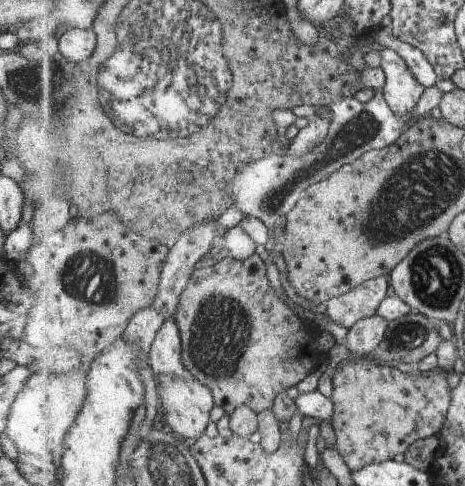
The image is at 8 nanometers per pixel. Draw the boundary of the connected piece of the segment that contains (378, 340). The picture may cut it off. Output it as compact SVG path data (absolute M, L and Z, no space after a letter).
M379 314L363 318L348 330L345 340L348 349L360 356L379 348L386 340L388 324Z

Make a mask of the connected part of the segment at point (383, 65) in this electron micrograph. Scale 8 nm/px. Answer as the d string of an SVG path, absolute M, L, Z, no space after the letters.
M383 48L379 50L381 56L380 68L386 76L384 84L384 98L399 118L405 118L405 131L414 125L413 110L417 108L427 88L415 78L409 64L397 50Z

